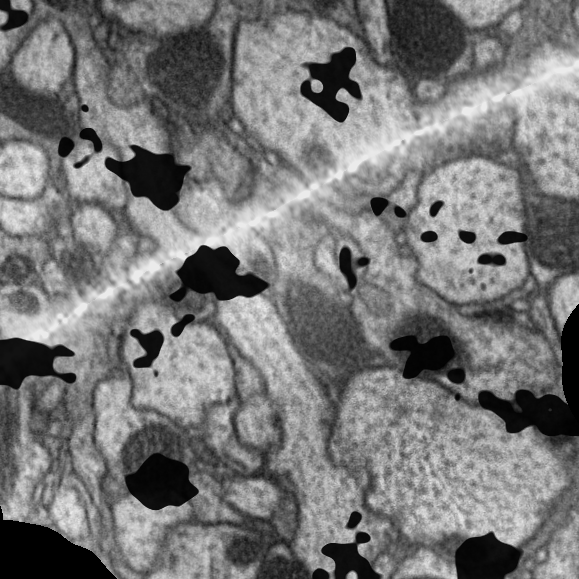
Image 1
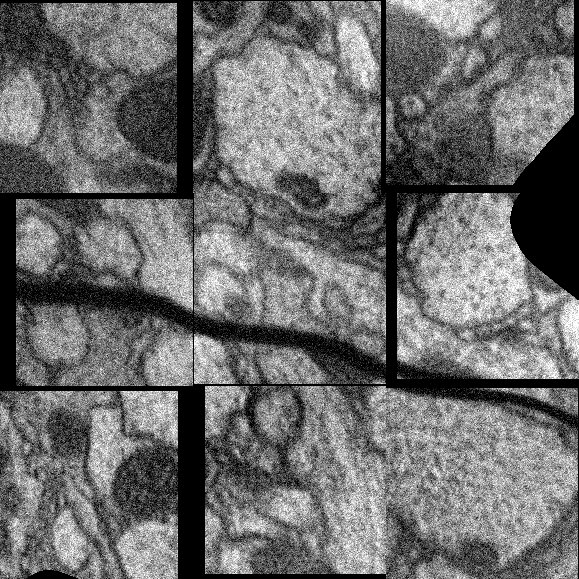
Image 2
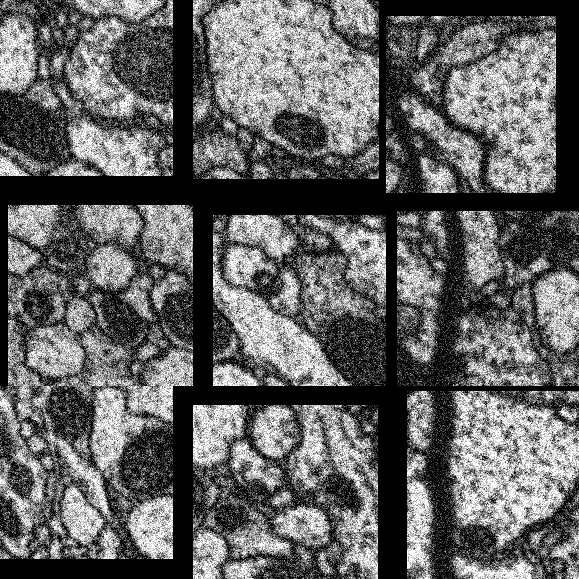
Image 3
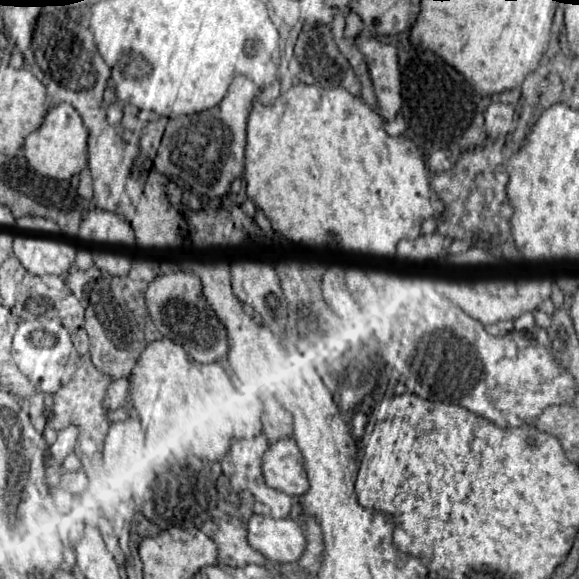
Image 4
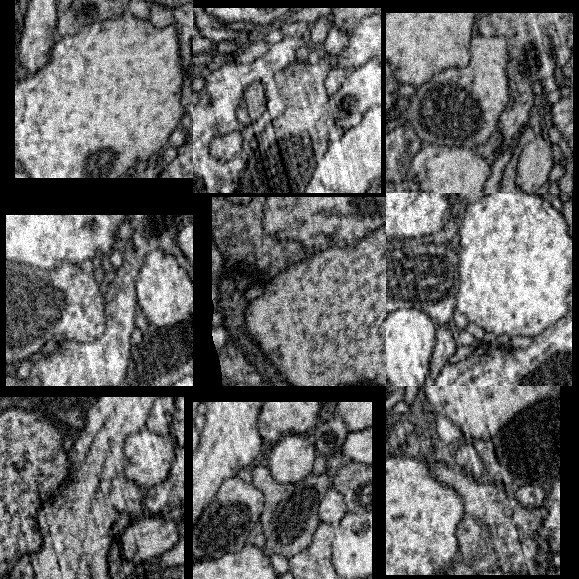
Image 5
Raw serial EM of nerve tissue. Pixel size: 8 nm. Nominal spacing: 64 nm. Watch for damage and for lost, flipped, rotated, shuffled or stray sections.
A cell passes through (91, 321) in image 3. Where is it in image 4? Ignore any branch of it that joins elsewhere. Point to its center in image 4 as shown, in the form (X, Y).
(72, 314)

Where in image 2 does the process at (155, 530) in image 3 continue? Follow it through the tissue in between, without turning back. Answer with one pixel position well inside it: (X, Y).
(154, 553)

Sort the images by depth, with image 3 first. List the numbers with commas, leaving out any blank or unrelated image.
3, 2, 5, 1, 4

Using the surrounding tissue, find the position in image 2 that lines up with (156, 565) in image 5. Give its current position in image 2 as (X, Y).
(276, 532)

